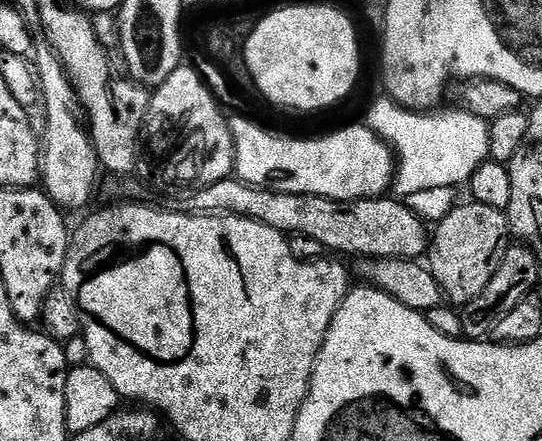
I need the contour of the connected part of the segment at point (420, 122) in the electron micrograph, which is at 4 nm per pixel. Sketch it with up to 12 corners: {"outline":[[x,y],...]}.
{"outline":[[373,103],[394,193],[463,186],[489,160],[489,122]]}

